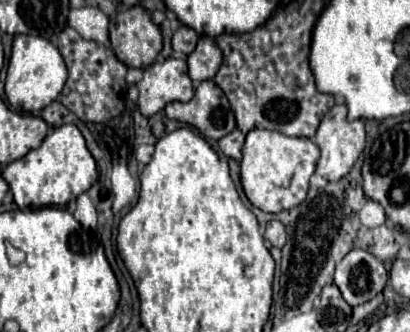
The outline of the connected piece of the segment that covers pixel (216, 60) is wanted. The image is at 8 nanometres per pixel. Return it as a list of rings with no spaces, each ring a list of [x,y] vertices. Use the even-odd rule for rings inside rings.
[[[200,37],[196,49],[188,55],[188,75],[192,77],[192,81],[214,79],[220,63],[222,63],[222,53],[214,45],[214,41]]]

